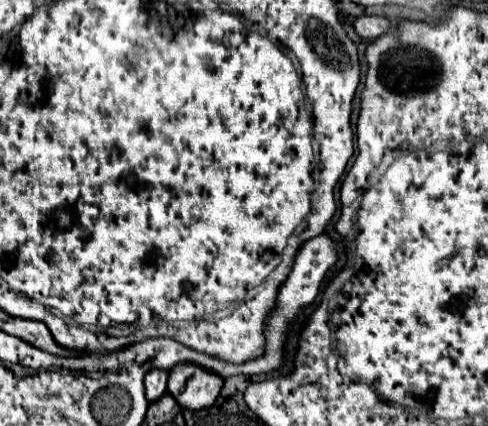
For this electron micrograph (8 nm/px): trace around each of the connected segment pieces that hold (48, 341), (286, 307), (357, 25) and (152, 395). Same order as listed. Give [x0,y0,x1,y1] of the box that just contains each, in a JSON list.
[[4,313,76,355],[212,235,336,377],[354,15,390,39],[144,369,168,401]]

